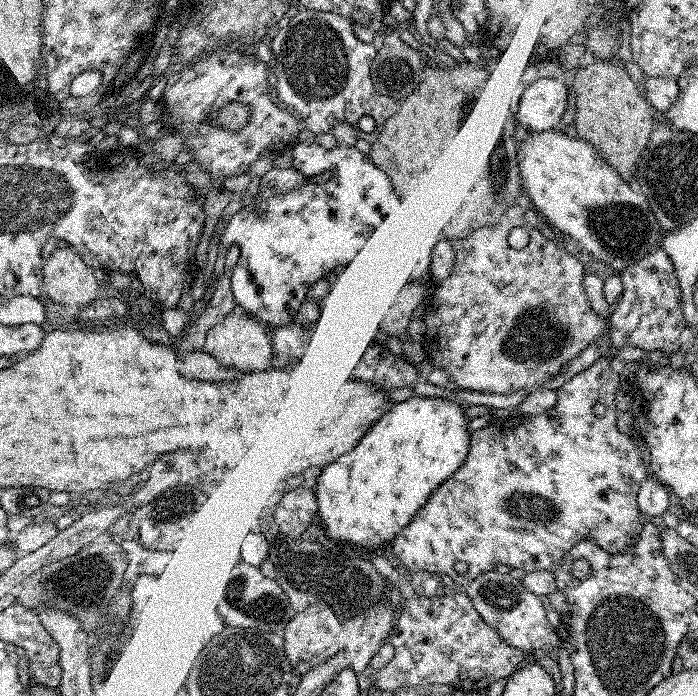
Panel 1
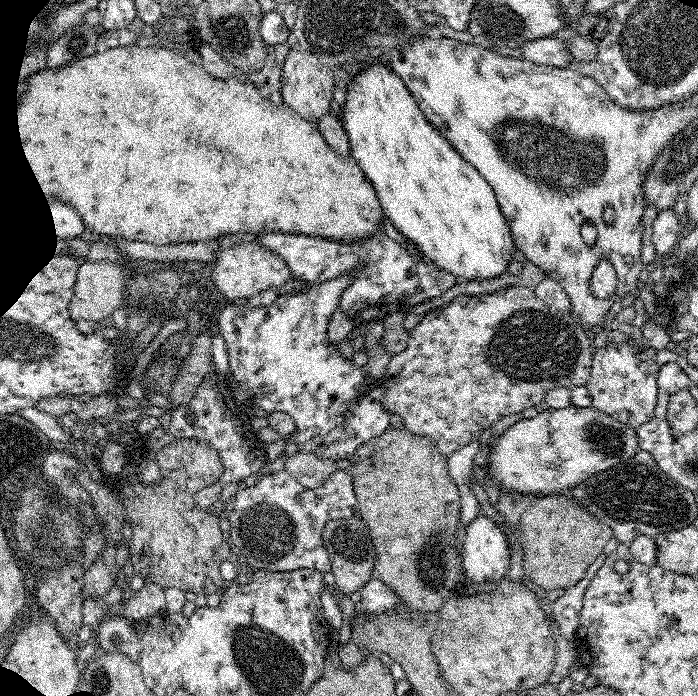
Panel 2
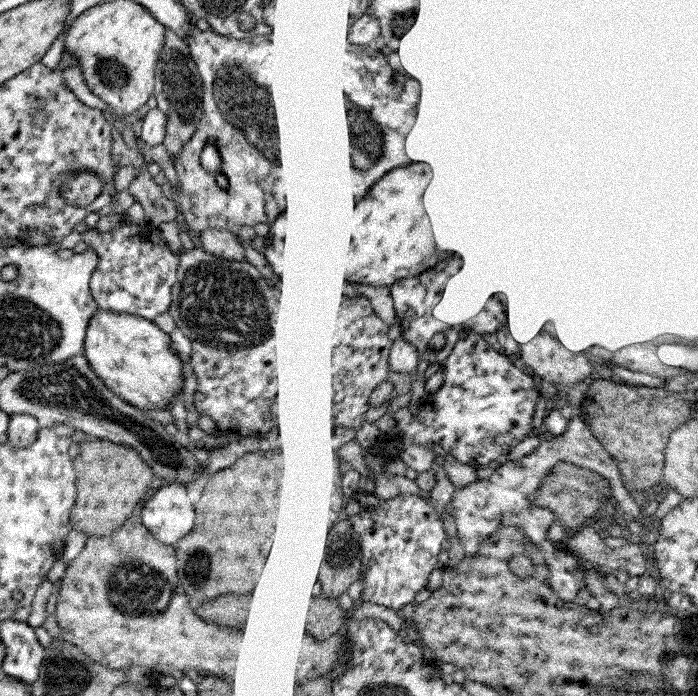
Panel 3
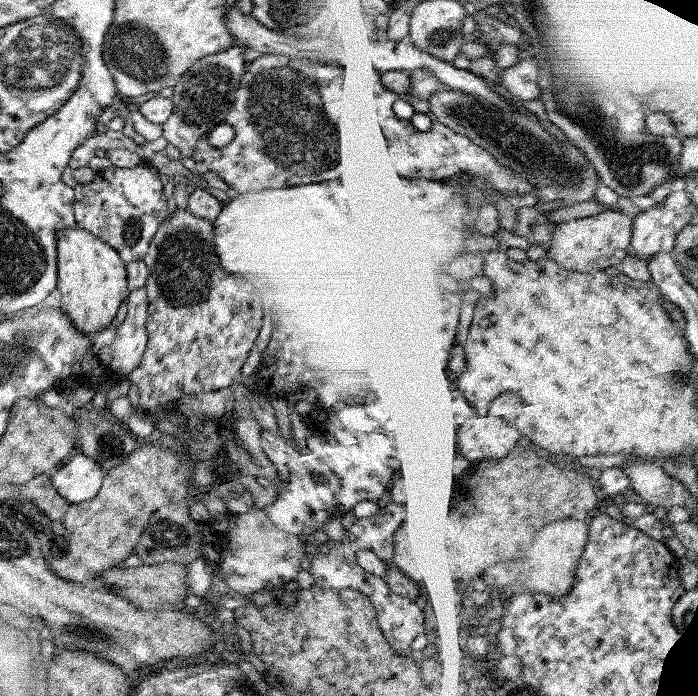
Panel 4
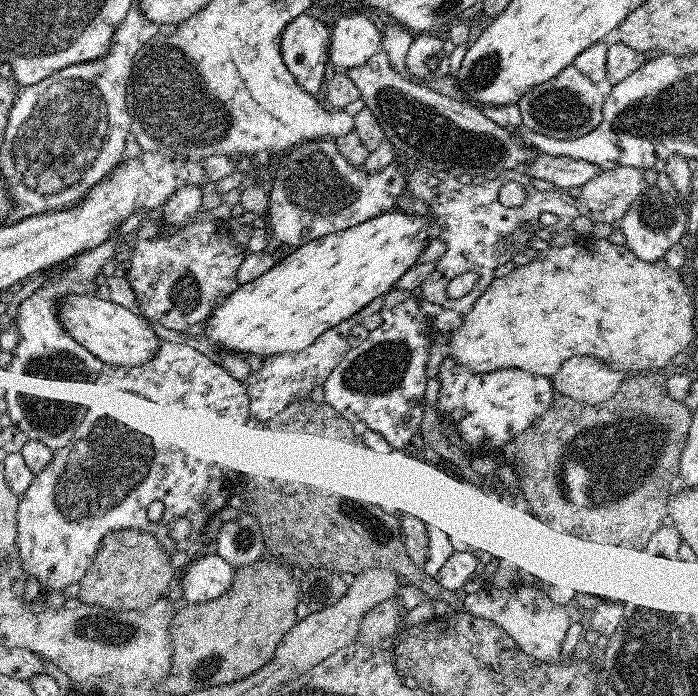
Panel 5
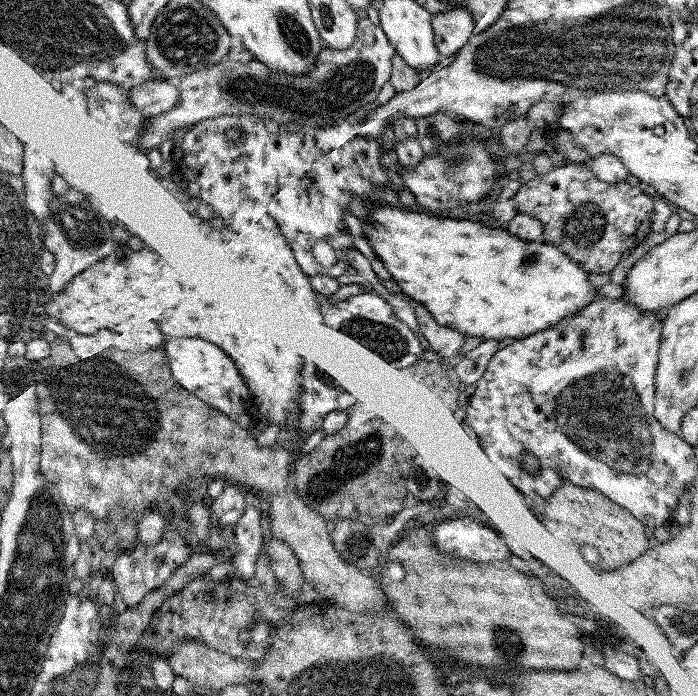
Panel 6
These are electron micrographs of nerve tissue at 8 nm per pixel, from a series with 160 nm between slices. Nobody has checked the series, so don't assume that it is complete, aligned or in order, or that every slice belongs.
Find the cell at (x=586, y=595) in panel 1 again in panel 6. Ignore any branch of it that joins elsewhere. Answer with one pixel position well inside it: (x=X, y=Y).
(x=453, y=28)

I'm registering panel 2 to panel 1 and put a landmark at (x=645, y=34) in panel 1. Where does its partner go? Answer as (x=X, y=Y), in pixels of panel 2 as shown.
(x=607, y=610)

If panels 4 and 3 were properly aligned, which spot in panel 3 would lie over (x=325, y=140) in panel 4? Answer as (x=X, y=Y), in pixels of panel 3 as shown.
(x=363, y=133)

